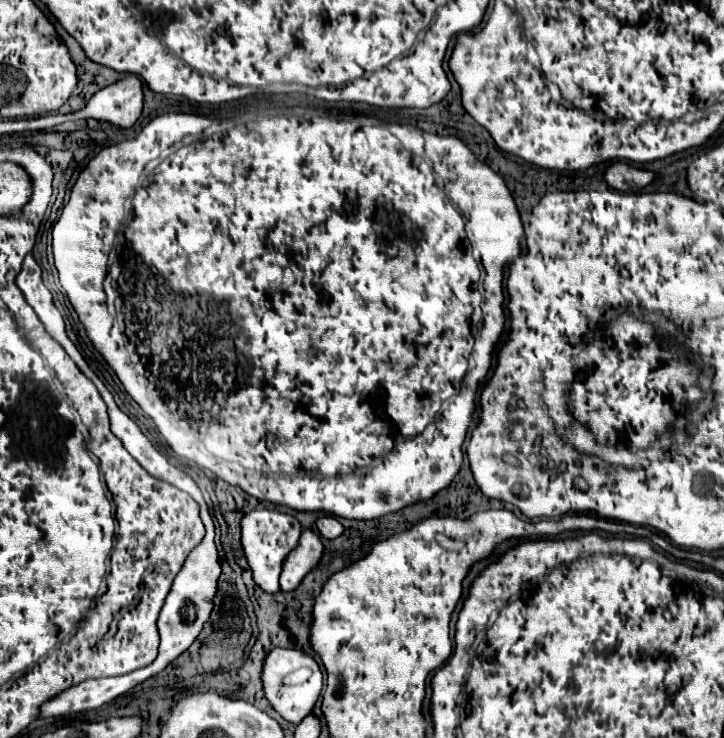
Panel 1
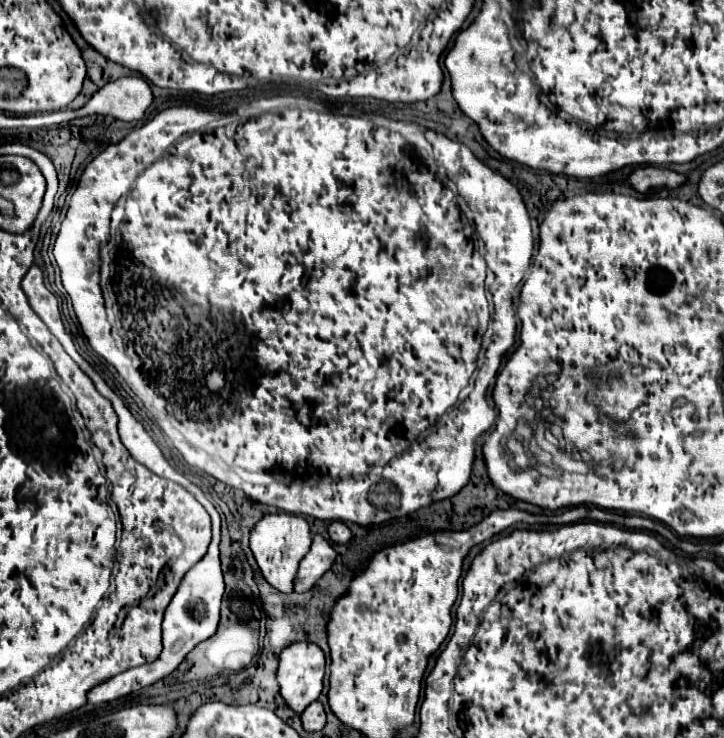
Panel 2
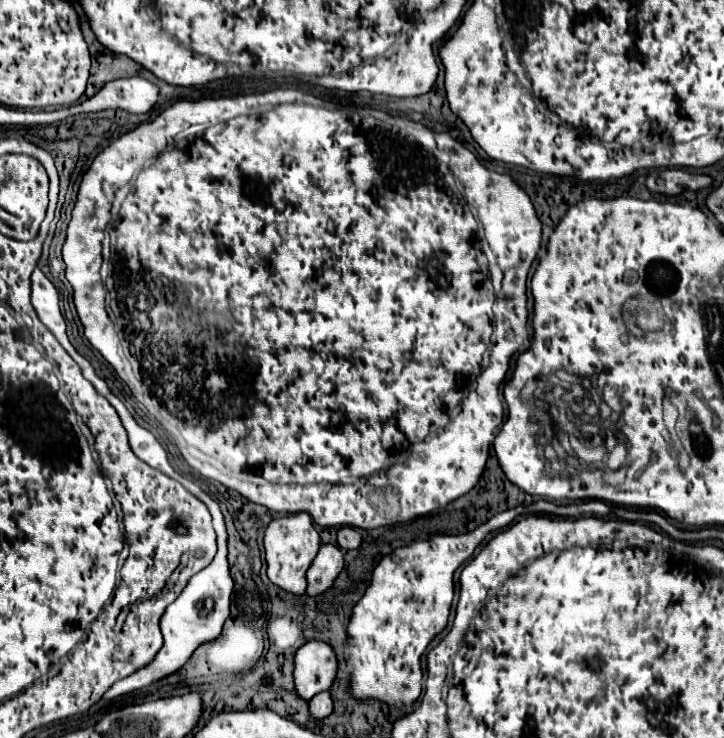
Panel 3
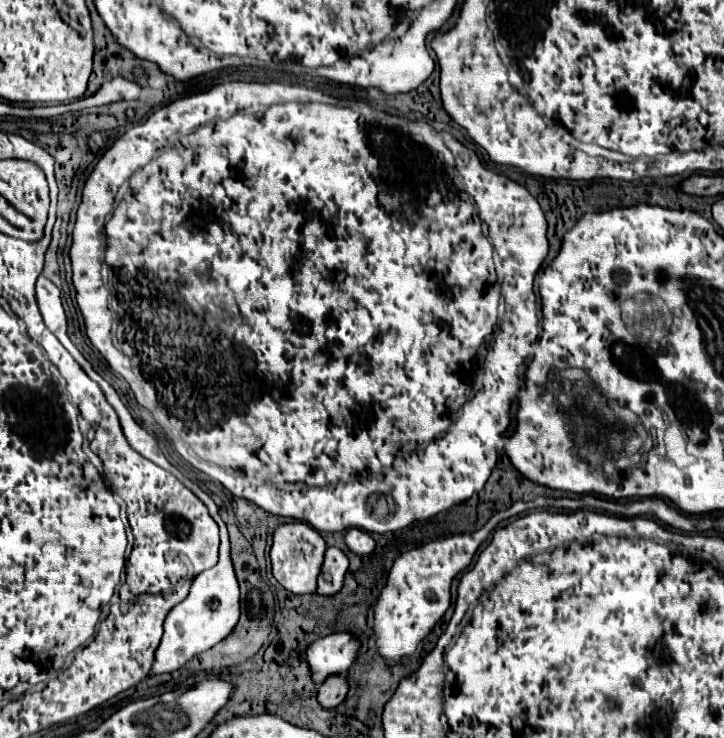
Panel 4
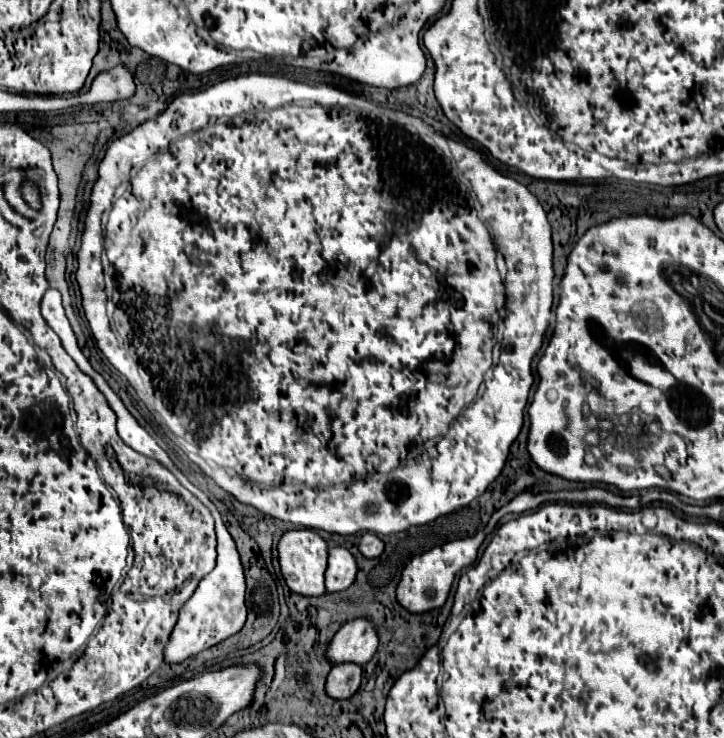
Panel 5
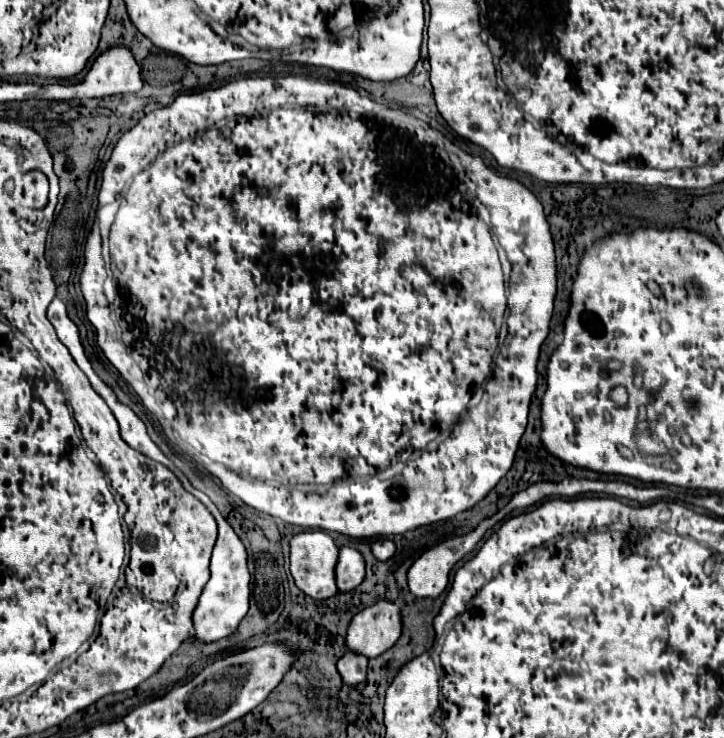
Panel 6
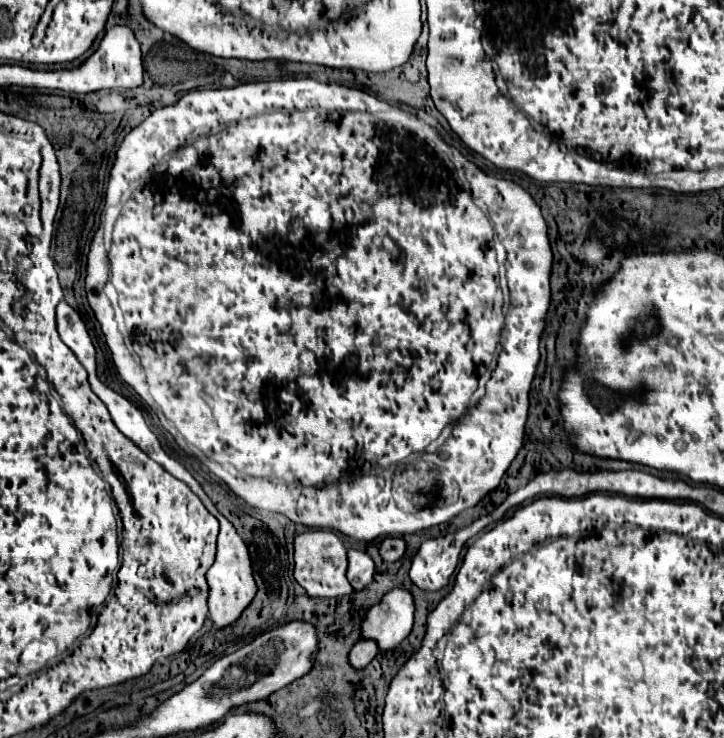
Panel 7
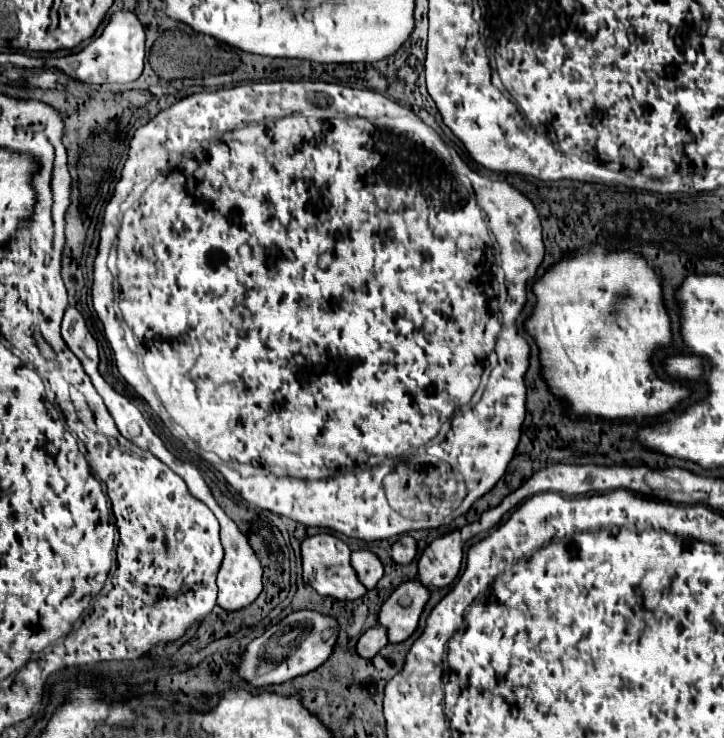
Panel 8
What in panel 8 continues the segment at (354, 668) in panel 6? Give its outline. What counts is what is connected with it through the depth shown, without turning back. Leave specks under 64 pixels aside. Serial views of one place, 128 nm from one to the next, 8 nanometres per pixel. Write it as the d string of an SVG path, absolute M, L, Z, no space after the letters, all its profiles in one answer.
M374 626L362 634L362 638L356 644L356 650L364 658L374 658L388 642L388 630L384 626Z

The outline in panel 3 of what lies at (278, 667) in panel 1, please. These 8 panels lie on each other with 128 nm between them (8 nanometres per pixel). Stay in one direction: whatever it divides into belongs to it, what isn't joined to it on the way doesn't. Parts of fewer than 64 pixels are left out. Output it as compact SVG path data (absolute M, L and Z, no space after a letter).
M310 640L300 646L294 664L296 692L304 700L310 700L318 692L328 690L338 674L336 652L328 642L322 640Z

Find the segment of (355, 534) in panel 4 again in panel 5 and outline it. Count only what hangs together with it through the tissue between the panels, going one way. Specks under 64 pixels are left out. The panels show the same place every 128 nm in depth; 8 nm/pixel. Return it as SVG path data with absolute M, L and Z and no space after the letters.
M364 534L360 540L360 552L366 558L378 558L384 552L384 542L376 534Z

